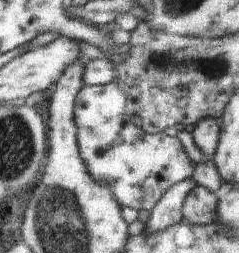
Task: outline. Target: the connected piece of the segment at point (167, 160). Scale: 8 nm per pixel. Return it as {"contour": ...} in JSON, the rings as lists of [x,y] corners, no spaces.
{"contour":[[[116,81],[103,86],[83,85],[74,101],[78,149],[94,181],[109,187],[123,207],[152,211],[170,186],[192,178],[195,163],[176,136],[149,134],[126,117],[126,95]]]}

